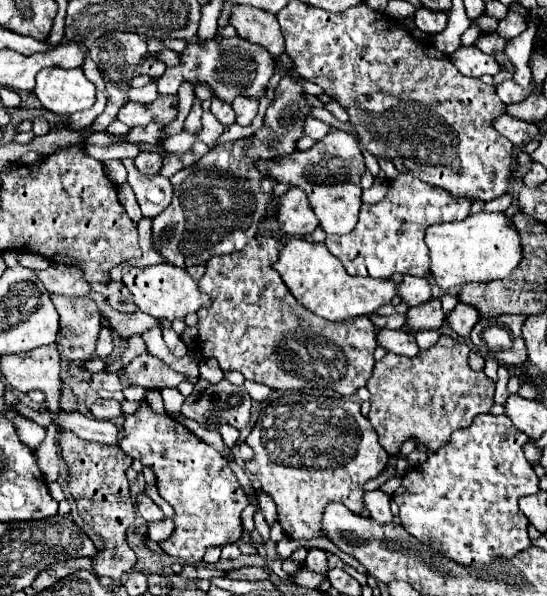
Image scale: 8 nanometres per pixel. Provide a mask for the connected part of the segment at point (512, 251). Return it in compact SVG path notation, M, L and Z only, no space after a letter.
M477 212L461 222L445 222L427 228L425 244L431 250L431 274L441 288L467 282L491 282L507 278L523 260L523 246L513 220L503 212Z

